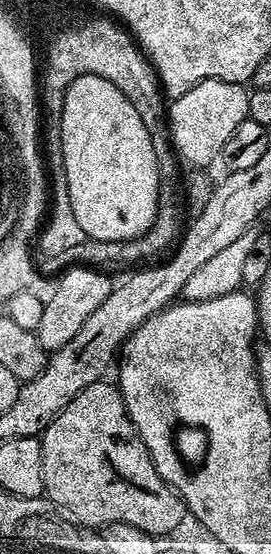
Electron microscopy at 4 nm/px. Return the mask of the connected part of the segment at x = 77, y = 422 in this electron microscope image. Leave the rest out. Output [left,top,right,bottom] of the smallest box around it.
[40,381,181,537]

